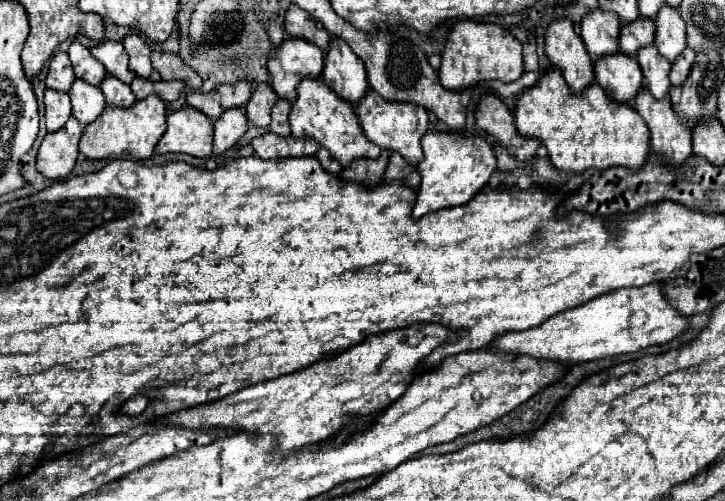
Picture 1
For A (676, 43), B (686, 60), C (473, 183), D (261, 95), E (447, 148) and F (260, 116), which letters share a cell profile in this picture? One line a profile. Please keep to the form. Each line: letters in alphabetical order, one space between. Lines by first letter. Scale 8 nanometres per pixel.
A
B
C E
D F

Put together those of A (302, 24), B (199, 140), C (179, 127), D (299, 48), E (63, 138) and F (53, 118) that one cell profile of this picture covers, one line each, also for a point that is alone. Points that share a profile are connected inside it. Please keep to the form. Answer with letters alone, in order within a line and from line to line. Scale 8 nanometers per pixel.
A
B C
D
E
F

